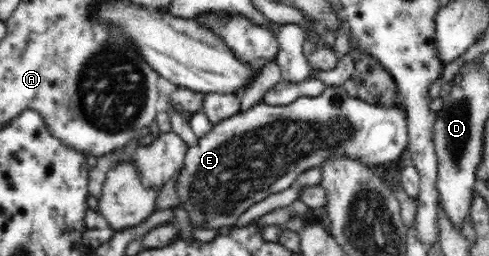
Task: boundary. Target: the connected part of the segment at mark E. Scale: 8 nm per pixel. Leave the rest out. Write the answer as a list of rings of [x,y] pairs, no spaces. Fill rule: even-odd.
[[[326,85],[326,89],[319,96],[301,96],[291,104],[285,106],[270,106],[261,101],[259,104],[253,105],[246,111],[234,114],[214,124],[212,129],[205,136],[198,138],[196,144],[188,146],[183,166],[175,177],[176,194],[178,194],[178,200],[180,200],[177,206],[186,209],[189,223],[195,229],[228,229],[234,226],[235,222],[238,222],[238,219],[242,216],[242,213],[245,213],[252,205],[255,205],[258,201],[264,201],[264,199],[270,197],[270,195],[278,194],[281,193],[281,191],[289,189],[293,181],[296,180],[301,173],[304,173],[306,170],[319,169],[320,165],[324,165],[324,161],[328,161],[328,157],[336,157],[336,155],[341,155],[341,157],[355,157],[358,161],[362,161],[364,165],[381,170],[381,166],[384,165],[384,163],[397,160],[401,156],[404,148],[408,146],[408,141],[406,110],[401,109],[401,107],[396,107],[395,105],[374,105],[367,101],[362,101],[358,97],[355,98],[350,96],[343,86],[336,87],[335,85]]]

